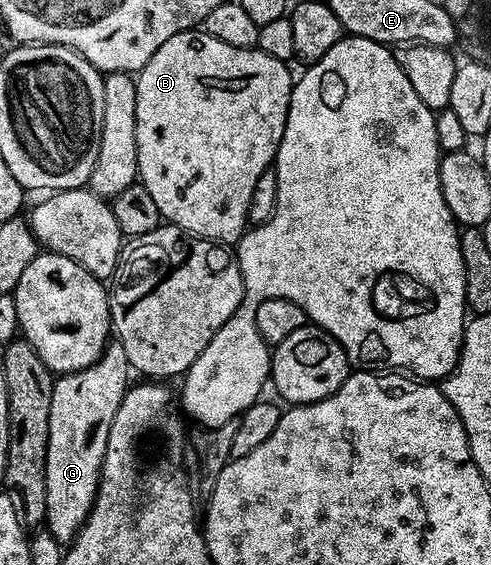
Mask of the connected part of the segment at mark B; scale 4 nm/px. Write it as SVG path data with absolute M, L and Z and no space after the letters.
M201 28L185 29L183 33L172 35L148 59L144 68L136 74L134 86L136 87L136 153L138 155L138 175L140 184L148 187L148 195L160 211L160 215L171 225L177 225L185 233L192 233L196 237L204 237L207 241L215 243L236 243L242 238L242 234L248 228L246 216L248 215L248 203L252 203L252 191L256 187L256 179L264 175L266 169L274 164L274 158L278 155L280 139L284 135L286 116L290 106L290 91L292 88L292 76L288 70L287 62L280 59L272 59L272 55L262 52L255 47L241 49L232 47L232 43L224 43L208 35Z

